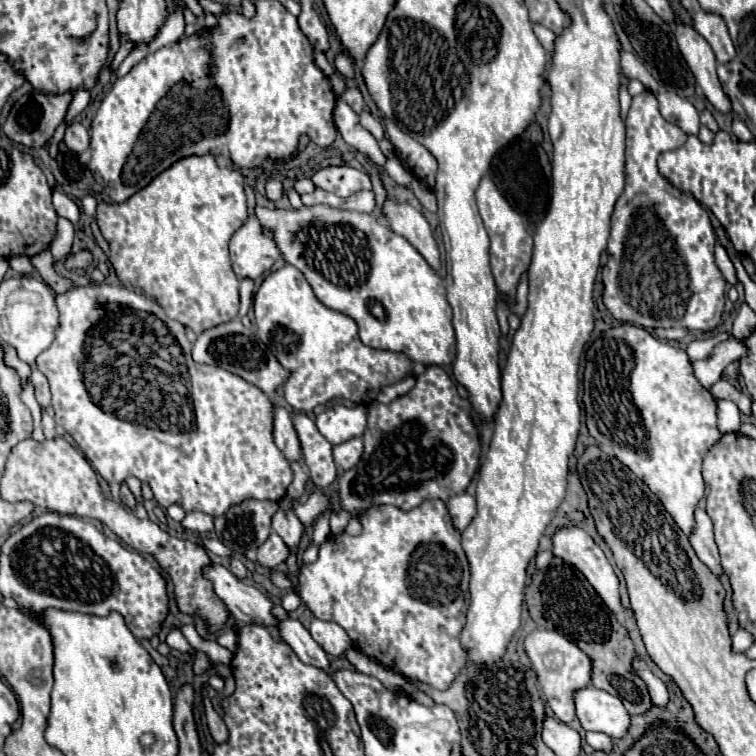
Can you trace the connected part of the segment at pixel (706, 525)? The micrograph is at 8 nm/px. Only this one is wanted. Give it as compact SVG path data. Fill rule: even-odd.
M703 508L695 510L695 532L689 536L693 550L697 552L699 560L717 576L721 578L725 572L721 568L721 560L719 560L719 550L715 544L715 536L713 536L713 524L711 518L707 516L707 512Z

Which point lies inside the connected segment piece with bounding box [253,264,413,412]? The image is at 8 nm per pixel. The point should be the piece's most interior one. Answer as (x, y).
(320, 348)

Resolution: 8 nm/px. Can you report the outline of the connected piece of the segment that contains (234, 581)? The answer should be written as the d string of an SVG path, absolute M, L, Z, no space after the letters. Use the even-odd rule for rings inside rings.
M213 562L203 566L203 576L213 584L213 592L227 606L233 618L245 624L275 626L275 618L271 616L273 602L255 586L243 584L225 566Z

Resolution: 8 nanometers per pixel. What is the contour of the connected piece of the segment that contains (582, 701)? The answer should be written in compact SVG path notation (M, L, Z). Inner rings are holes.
M587 686L575 692L577 718L585 730L605 732L611 738L621 738L629 726L629 714L617 696L605 690Z

